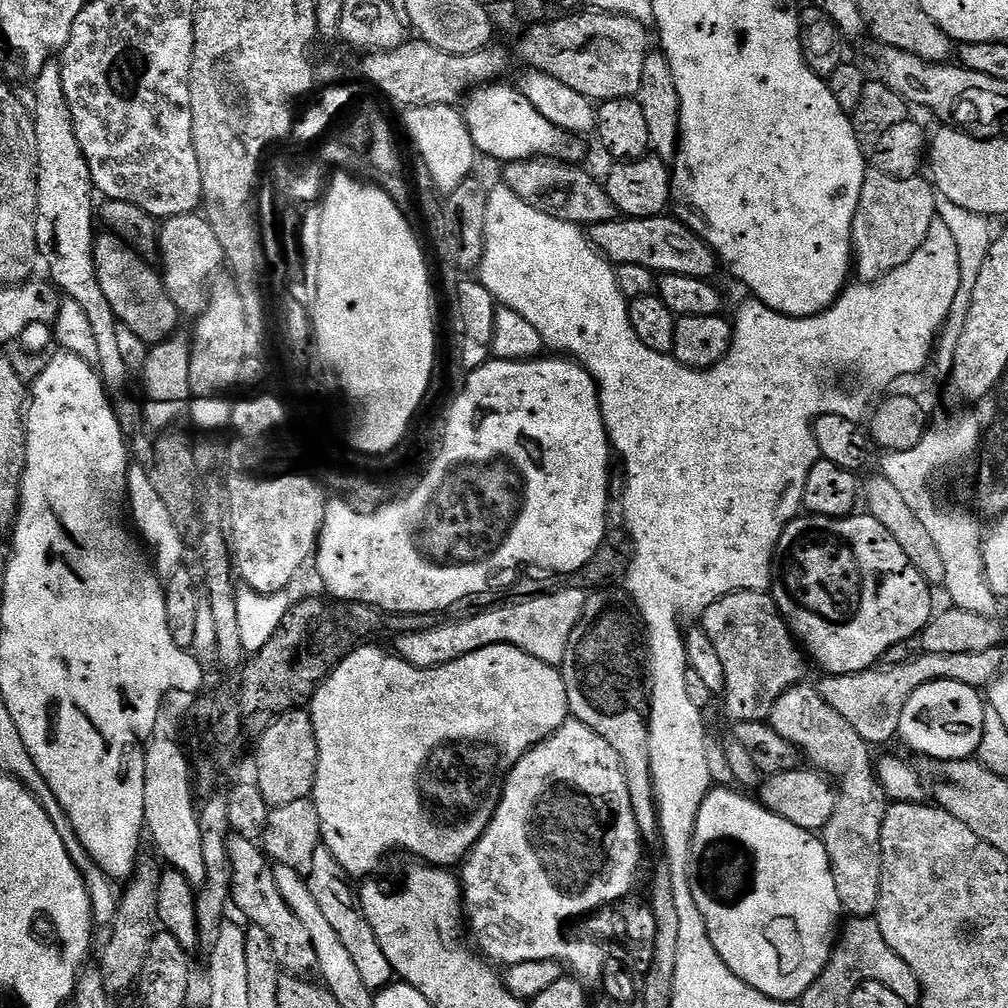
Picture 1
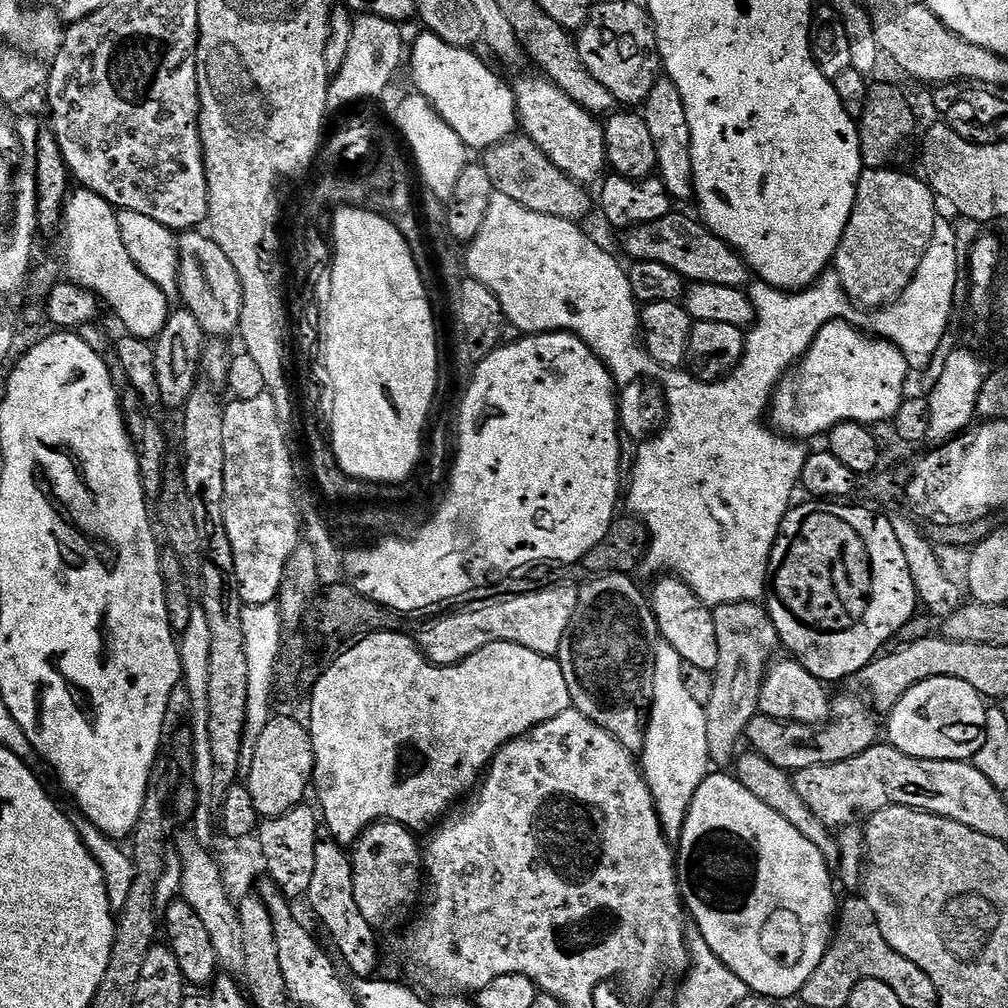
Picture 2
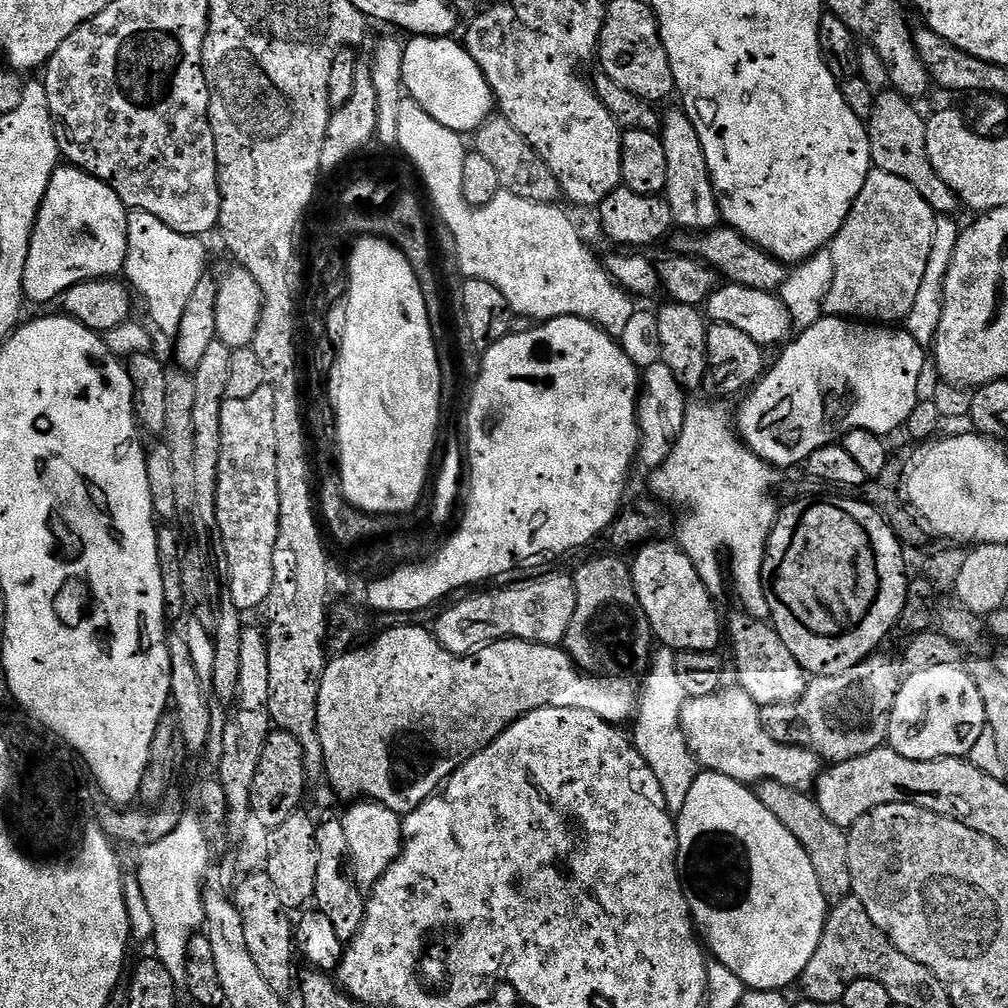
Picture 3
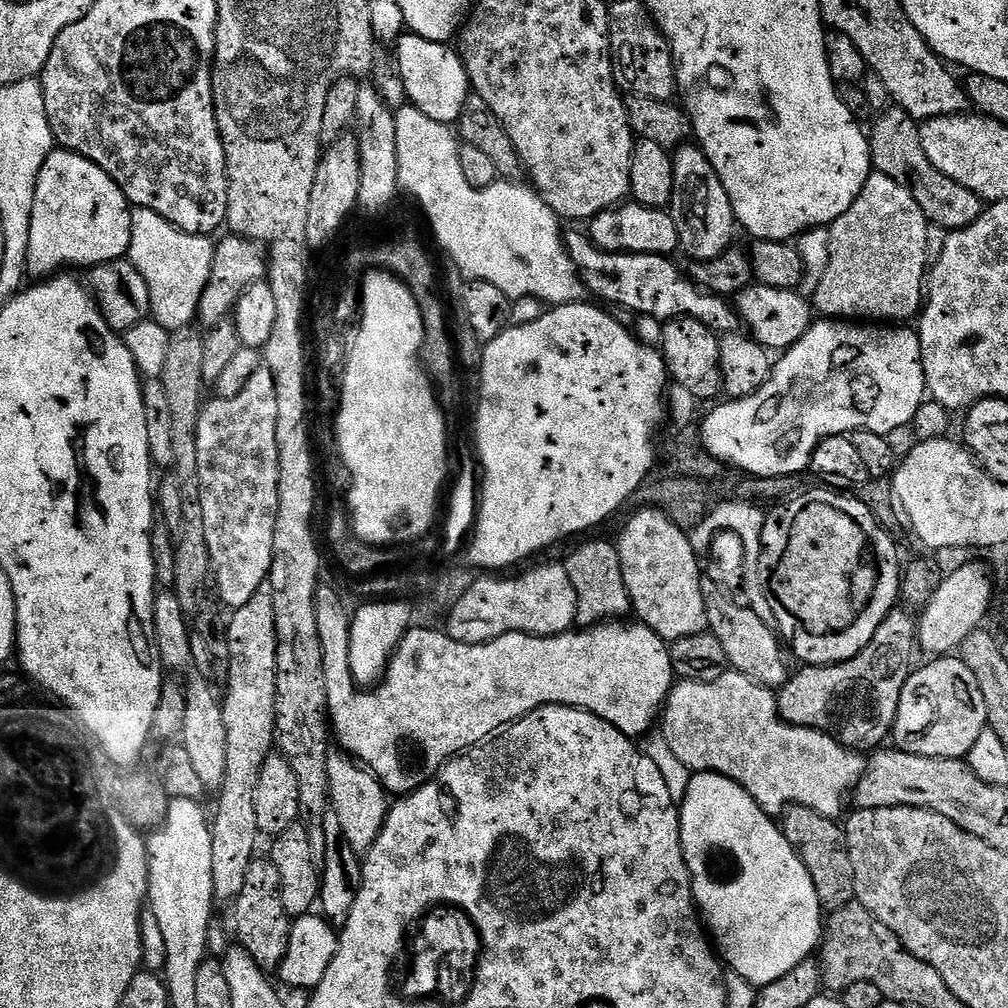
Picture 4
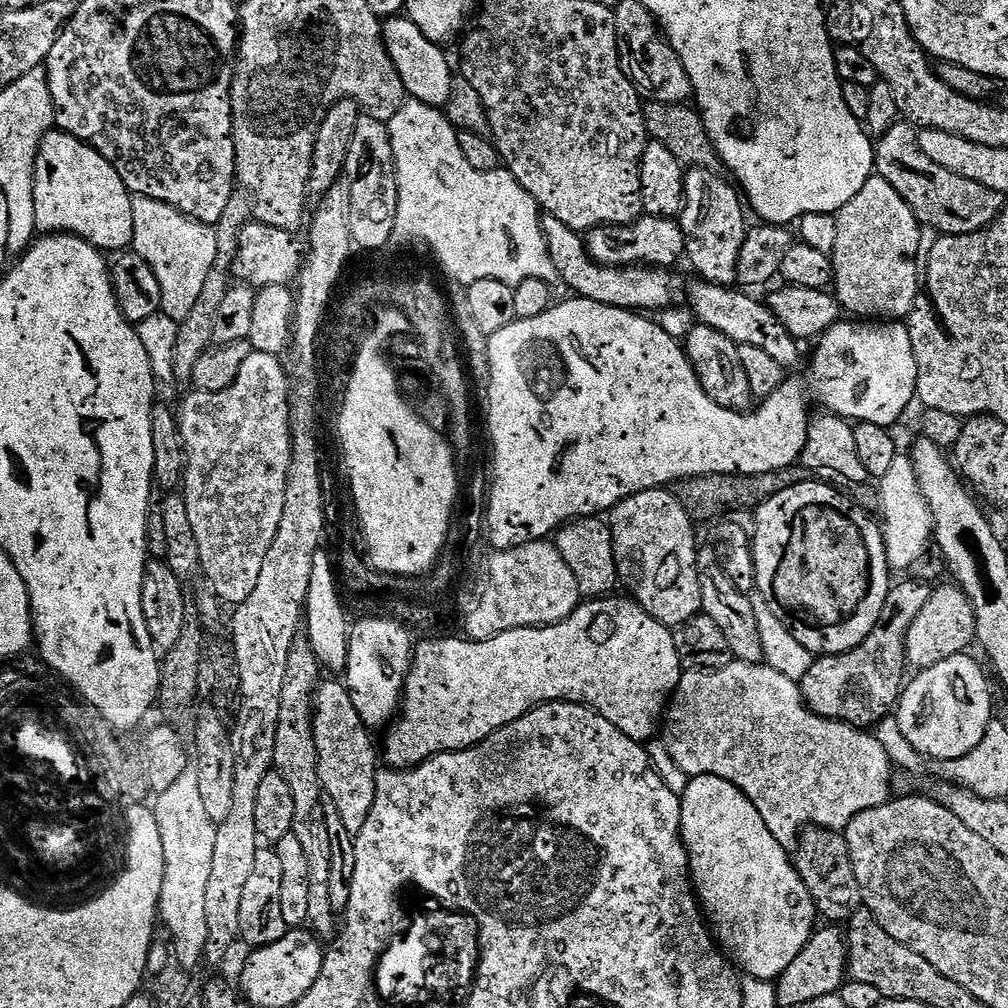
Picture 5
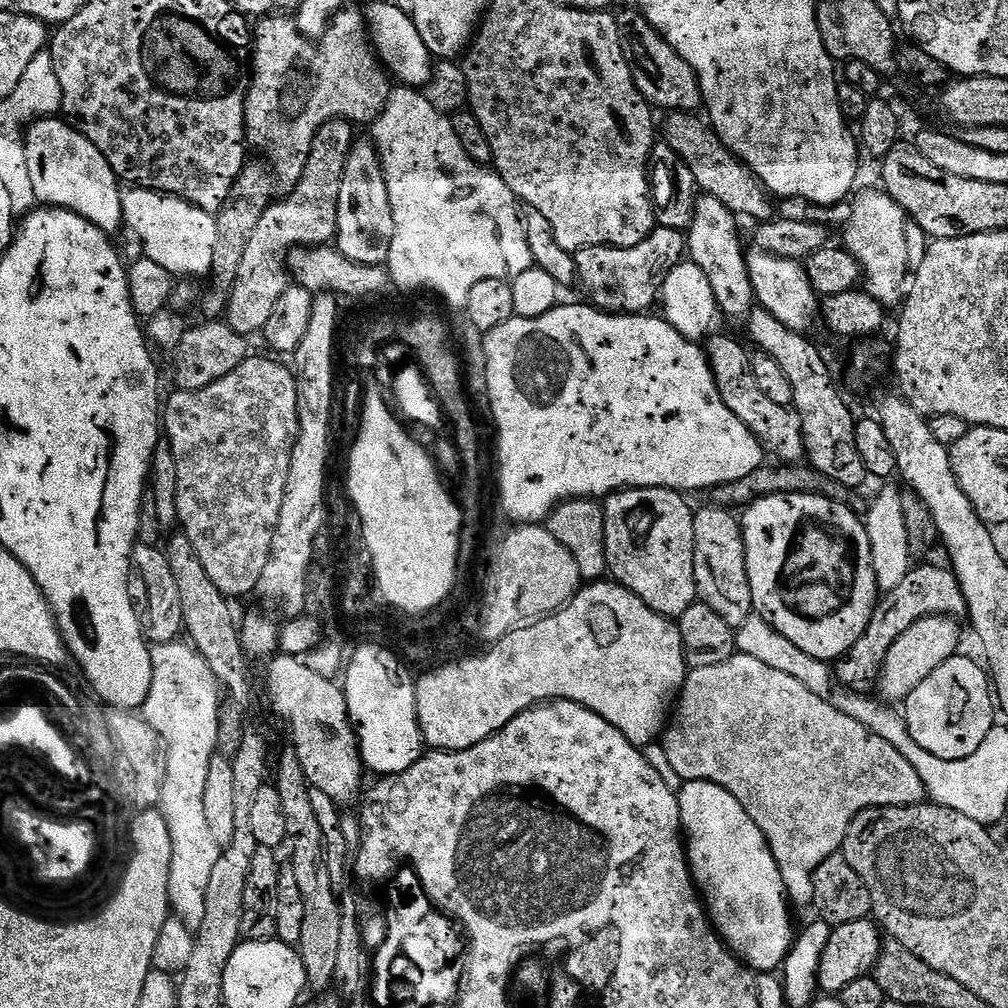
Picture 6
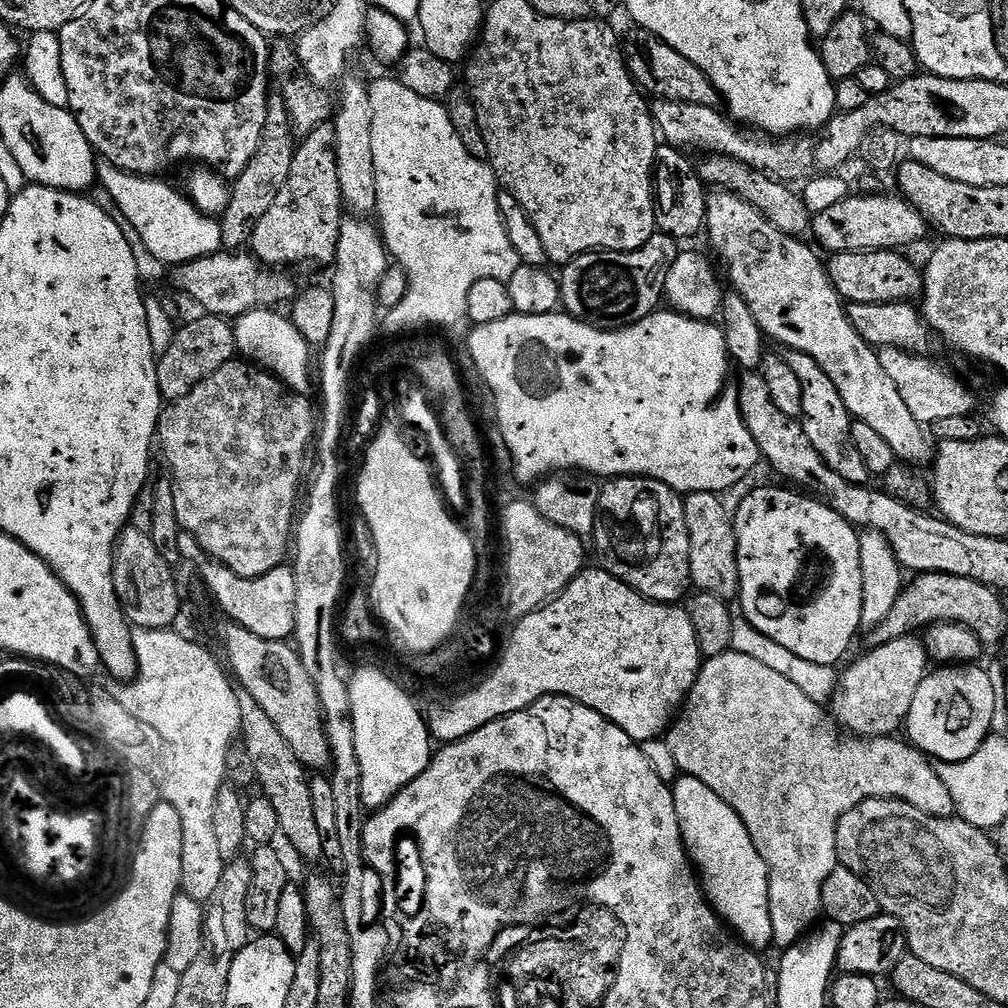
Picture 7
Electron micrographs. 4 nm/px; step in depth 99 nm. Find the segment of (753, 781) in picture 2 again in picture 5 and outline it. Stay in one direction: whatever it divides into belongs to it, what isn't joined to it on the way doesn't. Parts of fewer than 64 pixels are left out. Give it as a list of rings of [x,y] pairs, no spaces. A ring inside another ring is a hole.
[[[805,828],[800,833],[794,853],[796,873],[802,878],[810,898],[816,904],[817,913],[828,922],[847,922],[855,912],[861,911],[862,901],[858,878],[854,878],[854,862],[850,862],[850,850],[843,831],[830,828]]]

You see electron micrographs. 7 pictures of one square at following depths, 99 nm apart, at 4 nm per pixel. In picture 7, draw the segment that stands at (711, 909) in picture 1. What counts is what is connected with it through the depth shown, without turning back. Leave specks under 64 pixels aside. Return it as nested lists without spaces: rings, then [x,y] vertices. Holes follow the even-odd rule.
[[[681,775],[672,788],[674,810],[678,810],[678,826],[684,847],[698,873],[700,887],[716,915],[739,939],[753,950],[764,950],[772,944],[774,926],[770,926],[770,886],[766,862],[754,850],[750,830],[738,814],[710,786],[698,778]]]

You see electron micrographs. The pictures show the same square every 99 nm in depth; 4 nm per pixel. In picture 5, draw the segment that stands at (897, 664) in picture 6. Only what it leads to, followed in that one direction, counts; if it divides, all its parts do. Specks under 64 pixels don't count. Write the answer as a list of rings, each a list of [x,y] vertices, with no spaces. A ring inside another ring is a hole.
[[[955,586],[936,588],[932,597],[922,606],[918,618],[910,626],[904,640],[904,654],[913,669],[923,670],[942,662],[946,658],[967,653],[976,640],[976,619],[966,594]]]

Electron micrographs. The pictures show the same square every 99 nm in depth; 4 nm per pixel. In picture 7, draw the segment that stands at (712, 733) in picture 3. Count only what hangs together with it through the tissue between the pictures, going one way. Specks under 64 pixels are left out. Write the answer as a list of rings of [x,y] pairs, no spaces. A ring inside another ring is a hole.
[[[731,650],[718,654],[717,657],[705,659],[701,663],[698,678],[684,699],[678,715],[673,719],[666,733],[666,739],[670,746],[670,754],[674,754],[674,762],[678,762],[681,773],[698,778],[698,782],[710,786],[710,790],[714,790],[714,794],[718,794],[718,798],[722,798],[722,802],[726,802],[736,811],[738,818],[742,818],[746,830],[750,830],[754,850],[758,850],[758,854],[762,854],[762,862],[766,862],[768,885],[770,886],[770,926],[774,926],[772,944],[775,947],[778,946],[777,949],[780,950],[789,948],[791,944],[797,944],[799,940],[803,940],[812,931],[817,921],[821,919],[824,910],[822,886],[826,882],[826,878],[830,878],[830,874],[838,866],[836,859],[838,822],[850,809],[867,800],[901,800],[931,816],[950,816],[956,810],[954,798],[950,796],[950,790],[946,790],[946,782],[942,782],[942,778],[938,778],[933,761],[925,756],[915,744],[904,738],[896,740],[900,738],[892,736],[865,738],[849,734],[841,729],[835,719],[818,702],[806,698],[806,694],[802,694],[802,690],[798,690],[798,686],[794,686],[794,682],[789,682],[788,679],[782,678],[782,674],[769,670],[762,662],[757,662],[746,654],[738,654]]]

